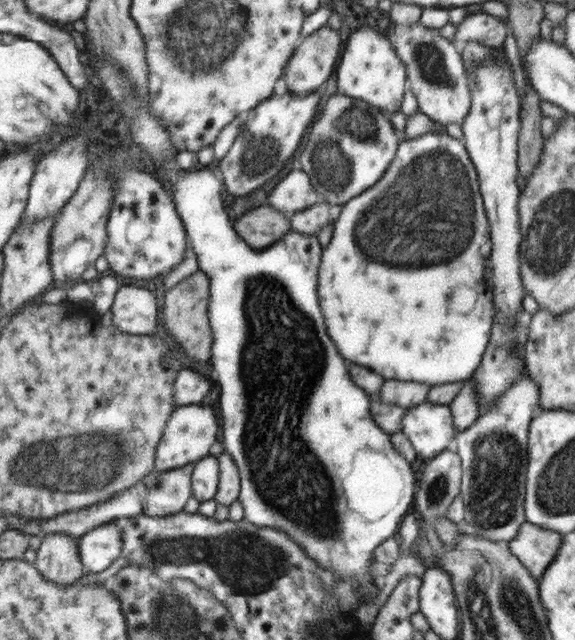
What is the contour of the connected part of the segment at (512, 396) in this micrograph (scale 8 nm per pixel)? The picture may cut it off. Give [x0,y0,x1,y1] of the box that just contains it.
[452,368,538,540]

